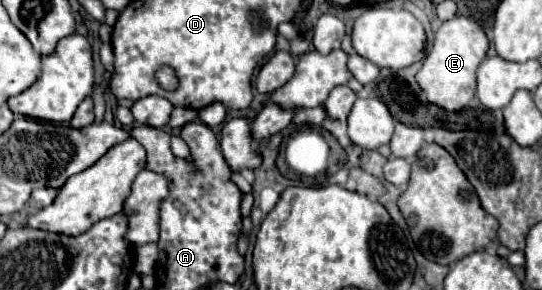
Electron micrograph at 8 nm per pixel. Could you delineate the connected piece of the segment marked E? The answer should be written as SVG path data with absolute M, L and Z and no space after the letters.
M453 17L445 21L433 39L433 49L423 61L417 73L417 83L421 87L418 99L421 103L439 105L447 111L459 111L475 97L475 71L485 59L489 41L479 23L467 17Z

